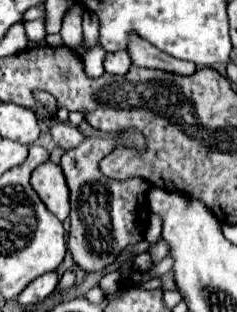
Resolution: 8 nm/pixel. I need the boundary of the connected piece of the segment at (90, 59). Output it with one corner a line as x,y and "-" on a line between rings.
93,48
93,50
89,50
85,56
83,56
83,64
85,64
85,72
87,72
87,76
91,76
91,78
97,78
99,74
103,74
105,70
103,70
103,58
105,58
105,52
103,52
103,48

